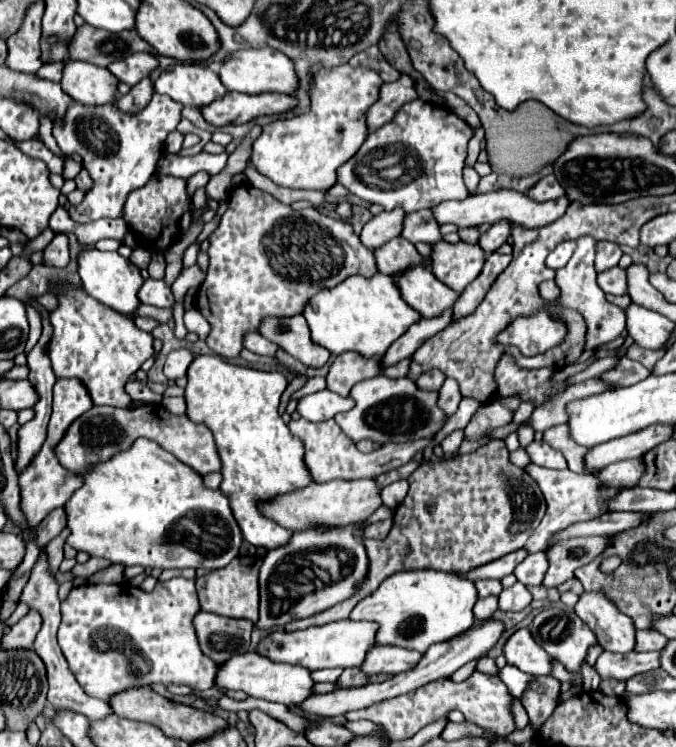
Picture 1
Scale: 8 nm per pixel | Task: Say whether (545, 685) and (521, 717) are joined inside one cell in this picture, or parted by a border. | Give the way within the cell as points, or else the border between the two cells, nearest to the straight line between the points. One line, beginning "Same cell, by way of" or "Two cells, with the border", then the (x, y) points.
Two cells, with the border (520, 699), (520, 702), (522, 703), (524, 710), (526, 710), (526, 712), (528, 713), (529, 725)

